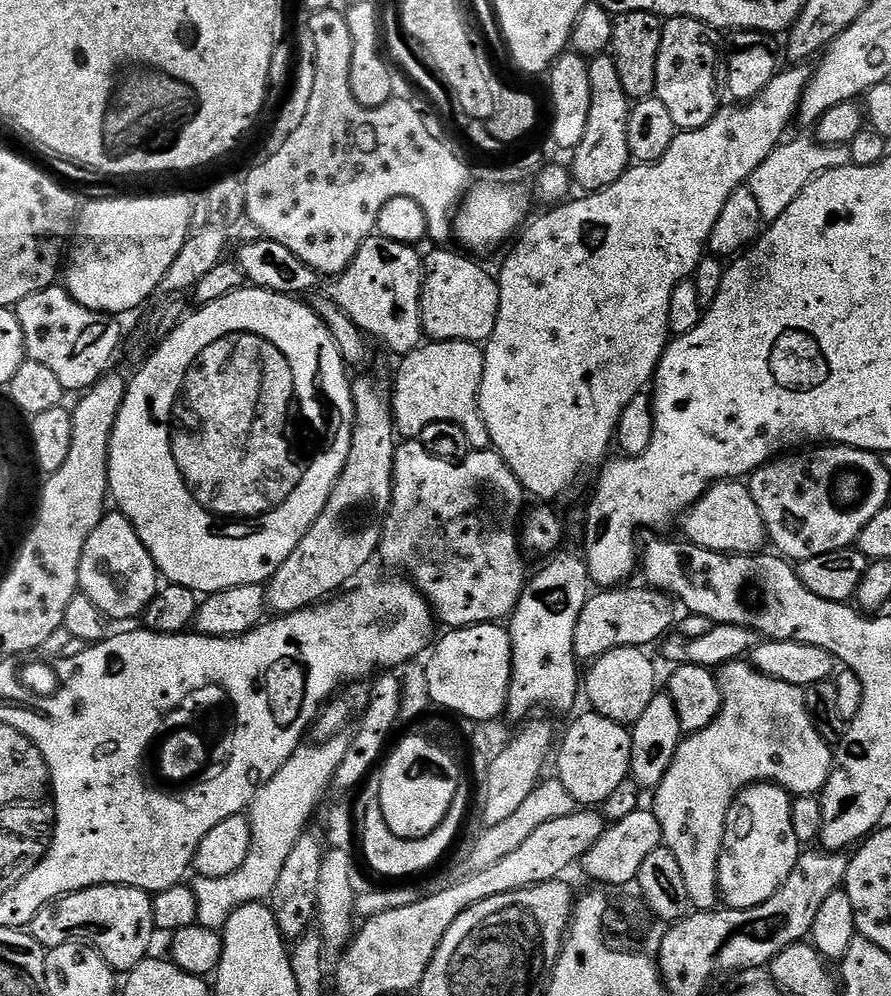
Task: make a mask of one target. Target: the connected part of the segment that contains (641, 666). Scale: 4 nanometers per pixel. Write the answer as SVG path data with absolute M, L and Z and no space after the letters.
M615 648L591 661L592 668L582 680L583 695L588 695L591 711L614 722L631 726L642 718L650 698L658 694L656 688L656 668L644 648Z

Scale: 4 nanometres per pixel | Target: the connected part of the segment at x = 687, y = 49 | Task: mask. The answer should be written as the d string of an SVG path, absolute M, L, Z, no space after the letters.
M673 16L665 23L662 46L658 46L658 78L655 99L666 106L677 130L689 132L706 126L722 107L724 62L713 29L694 18Z

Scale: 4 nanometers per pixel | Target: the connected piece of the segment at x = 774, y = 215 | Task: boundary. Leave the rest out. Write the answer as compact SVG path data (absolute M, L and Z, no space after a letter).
M815 139L792 140L781 142L777 148L754 170L750 187L754 194L754 199L758 201L758 210L762 210L762 218L765 222L778 219L782 214L786 214L786 206L802 194L802 190L813 180L815 176L820 176L823 172L847 168L852 164L850 150L846 146L826 146L816 143Z

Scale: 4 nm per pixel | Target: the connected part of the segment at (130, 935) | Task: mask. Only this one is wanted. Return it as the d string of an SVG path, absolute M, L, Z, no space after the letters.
M99 884L97 888L84 888L80 892L70 892L59 903L48 904L32 919L30 934L46 950L69 943L73 938L87 942L97 948L105 962L117 973L127 974L134 966L141 964L149 955L152 935L158 929L152 913L152 896L140 888L127 888L125 884Z

